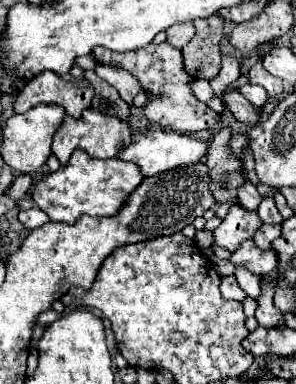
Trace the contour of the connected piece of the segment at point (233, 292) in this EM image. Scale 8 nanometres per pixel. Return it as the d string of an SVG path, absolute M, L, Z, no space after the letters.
M228 275L228 277L222 279L220 291L222 291L222 295L226 299L234 299L234 301L244 301L244 297L246 297L246 293L240 289L240 285L238 285L238 281L236 281L234 275Z

